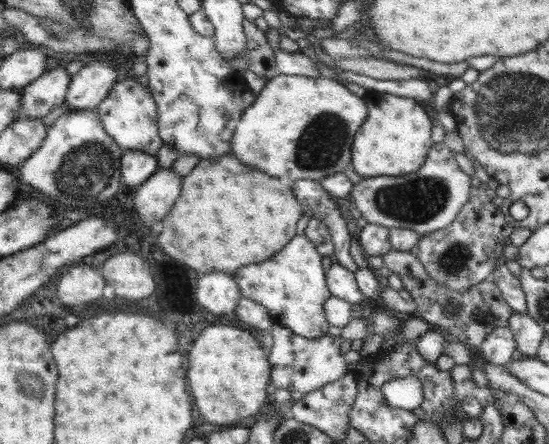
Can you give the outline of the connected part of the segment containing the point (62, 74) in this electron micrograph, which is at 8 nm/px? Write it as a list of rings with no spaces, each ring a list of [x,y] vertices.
[[[65,66],[49,68],[42,76],[23,87],[21,106],[17,117],[42,119],[54,107],[65,103],[65,97],[72,81]]]

